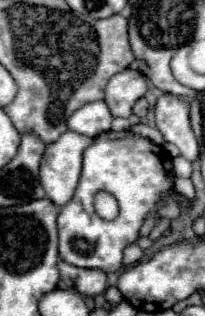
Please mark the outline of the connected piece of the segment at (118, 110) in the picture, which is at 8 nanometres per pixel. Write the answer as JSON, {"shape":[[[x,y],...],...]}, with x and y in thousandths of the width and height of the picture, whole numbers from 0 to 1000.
{"shape":[[[585,225],[517,269],[517,332],[537,339],[556,370],[634,370],[644,332],[702,307],[712,294],[712,244],[683,225]]]}

